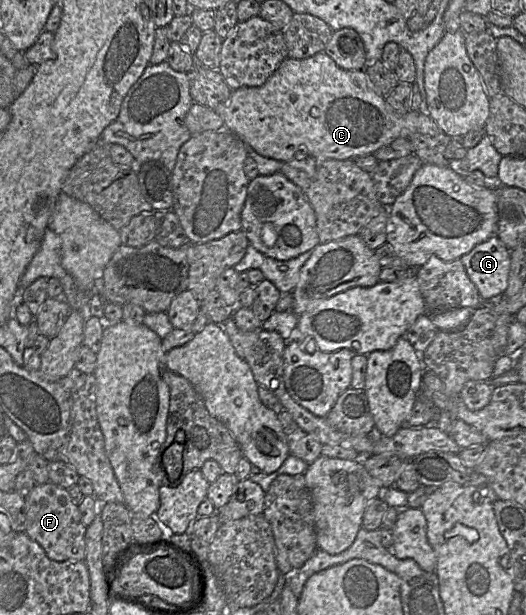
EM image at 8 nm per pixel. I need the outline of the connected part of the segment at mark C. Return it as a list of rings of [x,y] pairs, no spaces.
[[[323,51],[306,59],[285,58],[262,86],[232,90],[229,99],[215,112],[223,119],[224,129],[234,133],[246,146],[261,156],[280,162],[306,157],[351,160],[373,155],[399,137],[409,137],[415,133],[436,136],[442,132],[430,115],[420,111],[397,113],[385,97],[369,87],[365,70],[342,69]]]

